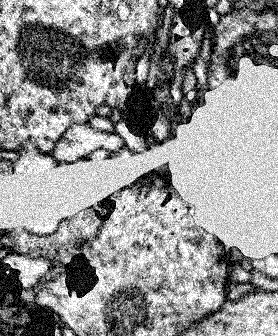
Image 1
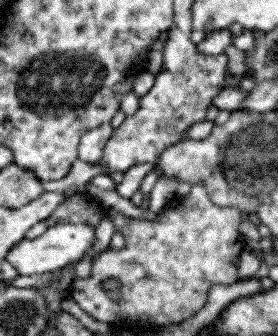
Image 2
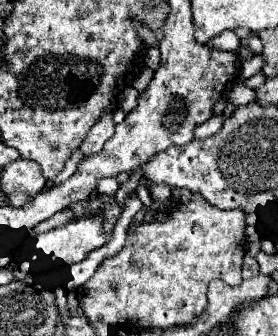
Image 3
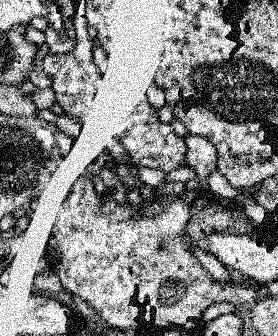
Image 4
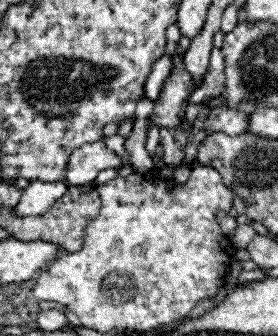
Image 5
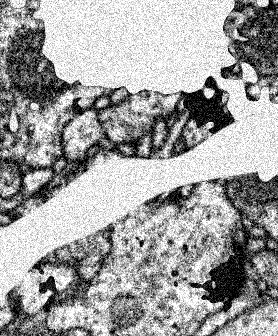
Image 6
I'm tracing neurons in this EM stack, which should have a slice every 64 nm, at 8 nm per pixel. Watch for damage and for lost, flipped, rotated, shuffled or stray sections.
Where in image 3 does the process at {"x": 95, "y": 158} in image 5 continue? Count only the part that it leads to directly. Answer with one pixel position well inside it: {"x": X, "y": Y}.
{"x": 102, "y": 132}

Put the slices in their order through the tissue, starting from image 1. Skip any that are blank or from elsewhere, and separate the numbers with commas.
1, 5, 6, 4, 2, 3

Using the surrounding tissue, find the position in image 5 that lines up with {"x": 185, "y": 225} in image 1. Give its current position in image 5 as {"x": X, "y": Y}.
{"x": 184, "y": 221}

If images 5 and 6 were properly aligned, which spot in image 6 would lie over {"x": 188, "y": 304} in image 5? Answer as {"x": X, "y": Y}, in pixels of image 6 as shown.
{"x": 196, "y": 323}

